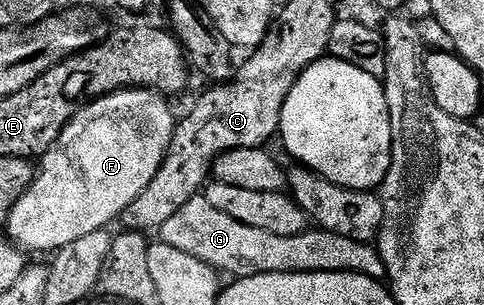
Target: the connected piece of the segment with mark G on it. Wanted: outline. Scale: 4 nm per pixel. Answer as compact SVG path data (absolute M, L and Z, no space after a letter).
M198 197L187 201L167 225L159 232L160 242L171 245L171 249L179 249L182 253L191 253L191 257L199 257L207 265L211 265L218 273L233 275L234 280L255 277L263 273L339 273L350 271L366 275L381 281L386 278L385 262L376 246L359 241L351 241L351 237L339 237L339 233L306 229L295 237L275 237L275 233L267 233L264 229L254 229L251 225L243 225L243 221L235 221L235 217L227 217L227 213L219 213L211 201Z

